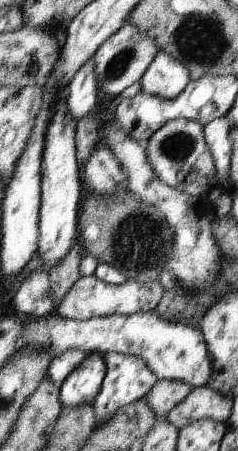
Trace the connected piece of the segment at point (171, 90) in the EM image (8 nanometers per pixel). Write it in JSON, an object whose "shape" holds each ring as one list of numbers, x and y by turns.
{"shape":[[160,51,140,84,144,93,174,100,190,82,189,68,167,52]]}

